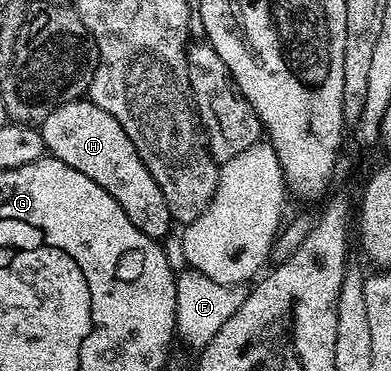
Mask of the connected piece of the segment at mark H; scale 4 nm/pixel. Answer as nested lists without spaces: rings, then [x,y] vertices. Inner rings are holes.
[[[81,98],[58,106],[39,129],[44,147],[52,157],[66,162],[66,166],[74,166],[74,170],[86,174],[90,182],[98,182],[98,186],[126,210],[126,218],[130,218],[138,230],[158,241],[163,241],[173,231],[172,211],[168,209],[166,198],[150,170],[146,170],[134,142],[130,142],[118,118],[106,114],[106,110],[93,104],[91,99]]]

